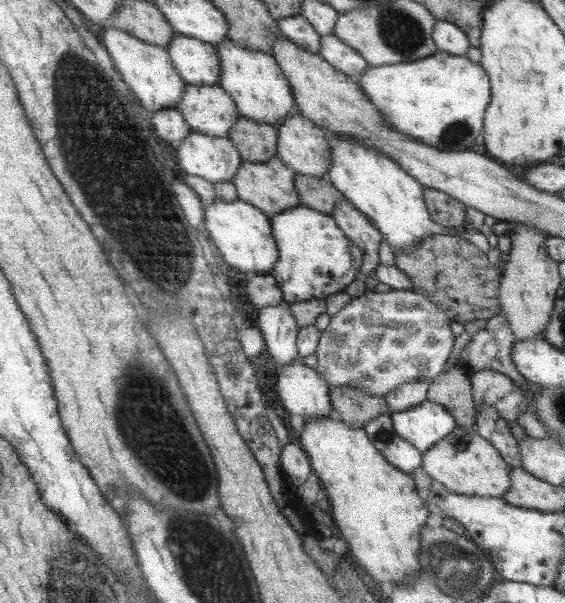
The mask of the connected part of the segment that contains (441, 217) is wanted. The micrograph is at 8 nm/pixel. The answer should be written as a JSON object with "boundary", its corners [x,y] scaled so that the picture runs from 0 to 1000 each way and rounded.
{"boundary":[[[752,312],[752,332],[772,370],[814,380],[825,368],[825,340],[804,325],[768,312]]]}

